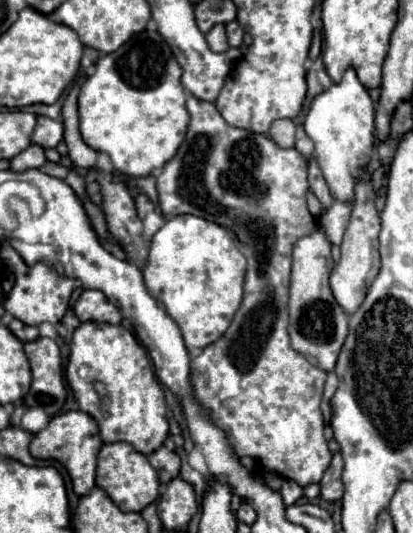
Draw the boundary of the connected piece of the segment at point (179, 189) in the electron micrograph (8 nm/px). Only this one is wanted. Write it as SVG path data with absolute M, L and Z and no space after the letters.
M190 95L186 107L190 113L186 141L158 175L160 209L166 219L190 213L234 231L238 241L246 245L240 247L240 251L248 259L244 301L236 311L228 331L190 361L194 401L202 409L210 411L210 421L226 433L232 453L238 459L252 457L258 465L262 465L264 471L292 479L302 487L320 483L332 459L332 451L328 449L328 441L324 437L324 419L320 411L326 371L310 365L306 357L296 353L290 347L288 337L290 253L294 241L306 233L312 233L316 225L306 207L306 163L296 149L282 149L266 135L228 125L214 103L200 101Z

